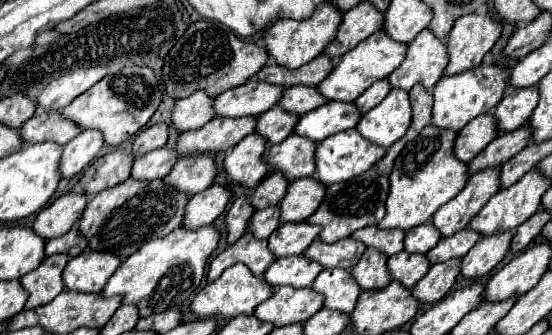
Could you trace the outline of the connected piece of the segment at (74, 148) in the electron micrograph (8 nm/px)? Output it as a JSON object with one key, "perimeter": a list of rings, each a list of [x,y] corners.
{"perimeter":[[[83,130],[77,138],[65,144],[61,156],[63,178],[73,178],[83,168],[87,168],[95,160],[95,156],[103,150],[103,146],[105,140],[103,140],[103,132],[99,130]]]}

